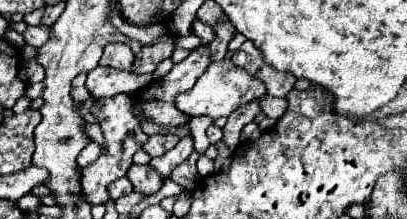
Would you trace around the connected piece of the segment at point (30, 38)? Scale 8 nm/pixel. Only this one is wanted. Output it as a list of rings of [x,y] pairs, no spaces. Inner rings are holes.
[[[28,27],[24,31],[24,43],[30,47],[42,47],[48,41],[48,27]]]

